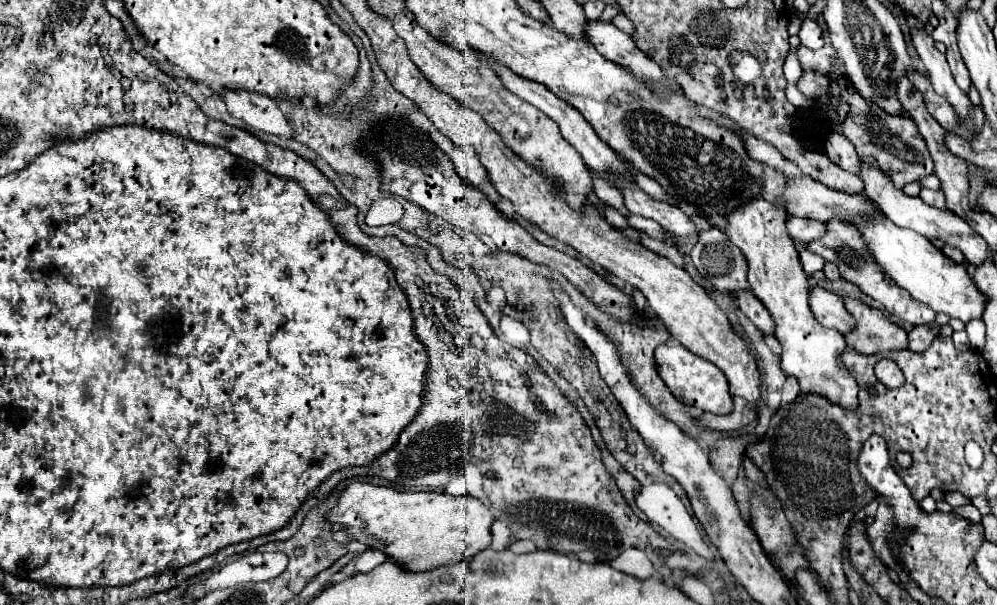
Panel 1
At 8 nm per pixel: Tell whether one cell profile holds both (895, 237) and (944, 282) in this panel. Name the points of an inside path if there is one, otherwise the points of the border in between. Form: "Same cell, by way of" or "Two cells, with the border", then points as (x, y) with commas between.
Same cell, by way of (900, 254)

